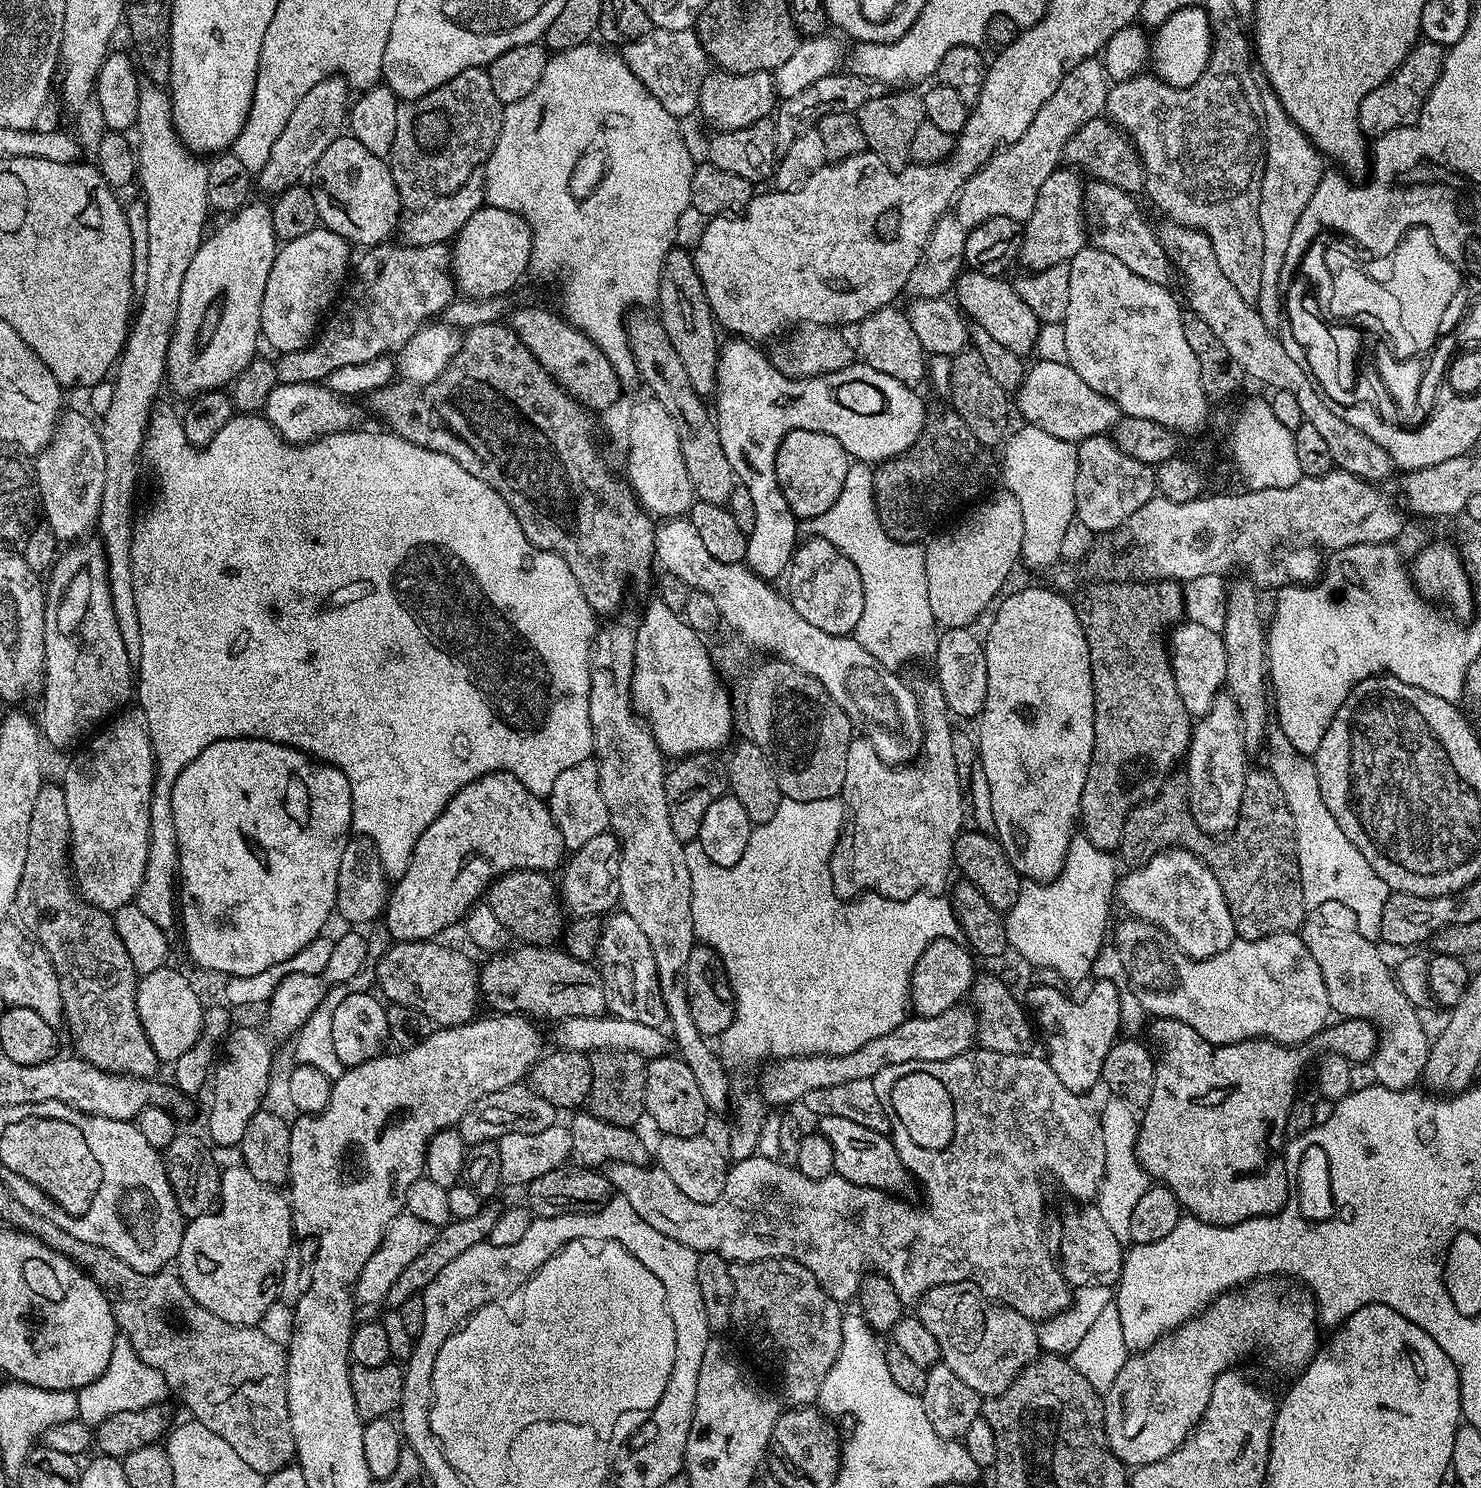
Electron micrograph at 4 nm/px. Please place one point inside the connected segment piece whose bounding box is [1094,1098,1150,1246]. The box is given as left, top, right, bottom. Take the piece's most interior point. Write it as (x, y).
(1125, 1180)

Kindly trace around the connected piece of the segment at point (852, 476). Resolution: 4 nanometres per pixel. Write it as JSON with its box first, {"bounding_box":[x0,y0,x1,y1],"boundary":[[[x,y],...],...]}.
{"bounding_box":[802,463,938,670],"boundary":[[[849,463],[838,502],[834,502],[826,514],[803,521],[802,528],[808,531],[809,537],[821,536],[834,542],[834,546],[858,566],[864,587],[863,646],[882,666],[900,670],[911,660],[924,660],[927,656],[929,659],[935,653],[938,625],[930,610],[930,594],[926,594],[924,548],[919,543],[901,544],[886,534],[880,511],[876,509],[872,474],[873,469],[867,463]]]}

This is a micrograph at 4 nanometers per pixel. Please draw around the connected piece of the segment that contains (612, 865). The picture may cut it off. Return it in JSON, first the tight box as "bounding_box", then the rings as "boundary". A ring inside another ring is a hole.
{"bounding_box":[558,831,621,918],"boundary":[[[607,831],[598,834],[598,838],[590,838],[590,842],[586,842],[586,846],[575,849],[567,857],[566,863],[559,873],[559,875],[561,874],[560,880],[558,876],[558,895],[563,907],[573,917],[600,918],[611,913],[619,905],[621,851],[621,841],[611,831]]]}

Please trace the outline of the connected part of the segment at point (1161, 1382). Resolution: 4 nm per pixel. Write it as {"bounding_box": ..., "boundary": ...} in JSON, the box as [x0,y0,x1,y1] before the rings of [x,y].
{"bounding_box":[1102,1274,1322,1470],"boundary":[[[1279,1274],[1261,1276],[1239,1290],[1224,1292],[1197,1316],[1178,1325],[1167,1336],[1160,1337],[1143,1352],[1129,1355],[1122,1370],[1118,1370],[1118,1378],[1114,1378],[1102,1396],[1108,1448],[1132,1470],[1150,1462],[1158,1462],[1166,1458],[1166,1454],[1174,1454],[1174,1450],[1182,1446],[1188,1433],[1202,1418],[1206,1402],[1210,1402],[1210,1390],[1219,1376],[1235,1369],[1239,1365],[1236,1363],[1246,1359],[1251,1352],[1264,1356],[1276,1372],[1299,1374],[1316,1357],[1316,1350],[1322,1343],[1322,1336],[1316,1333],[1316,1328],[1318,1313],[1315,1299],[1307,1287],[1295,1279]]]}

